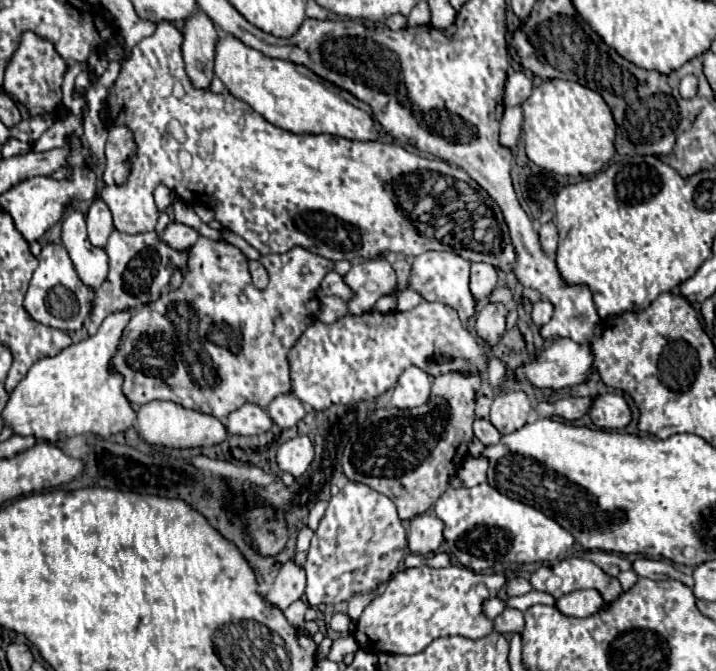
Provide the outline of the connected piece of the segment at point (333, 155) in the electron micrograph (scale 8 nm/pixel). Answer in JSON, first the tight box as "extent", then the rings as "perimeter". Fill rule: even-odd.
{"extent":[99,21,515,273],"perimeter":[[[161,21],[153,35],[133,47],[131,59],[121,61],[121,73],[111,87],[107,119],[111,125],[129,125],[137,143],[129,181],[123,187],[105,185],[99,193],[111,209],[115,229],[125,233],[153,231],[160,213],[153,193],[159,183],[165,183],[185,203],[211,207],[223,227],[243,237],[261,255],[285,253],[301,245],[331,261],[353,261],[355,257],[375,259],[387,253],[417,257],[437,249],[455,251],[471,261],[491,263],[505,273],[513,271],[515,251],[503,213],[463,169],[441,159],[419,157],[399,145],[381,141],[361,143],[333,135],[295,135],[275,127],[229,91],[223,95],[197,91],[183,69],[181,45],[183,33],[171,23]],[[181,149],[191,155],[191,167],[187,169],[179,163]]]}

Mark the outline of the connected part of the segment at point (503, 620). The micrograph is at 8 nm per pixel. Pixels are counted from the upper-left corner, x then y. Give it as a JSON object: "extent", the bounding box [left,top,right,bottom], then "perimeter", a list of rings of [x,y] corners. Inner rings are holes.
{"extent":[493,609,525,633],"perimeter":[[[505,609],[493,619],[493,627],[497,633],[521,633],[525,627],[524,613],[519,609]]]}

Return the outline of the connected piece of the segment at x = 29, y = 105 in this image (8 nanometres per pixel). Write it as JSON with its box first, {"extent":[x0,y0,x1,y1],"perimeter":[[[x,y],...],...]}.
{"extent":[3,31,69,117],"perimeter":[[[25,31],[21,35],[17,51],[7,61],[3,89],[15,101],[15,105],[19,107],[23,115],[25,113],[29,113],[31,117],[45,115],[55,111],[57,105],[61,103],[61,85],[63,85],[67,69],[69,69],[67,61],[57,53],[51,41],[47,41],[45,37],[39,37],[33,31]]]}

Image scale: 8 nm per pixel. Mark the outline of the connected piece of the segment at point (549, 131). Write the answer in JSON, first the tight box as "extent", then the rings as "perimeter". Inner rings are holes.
{"extent":[521,81,615,175],"perimeter":[[[543,81],[521,105],[527,157],[557,175],[593,175],[615,155],[615,121],[603,97],[575,81]]]}

